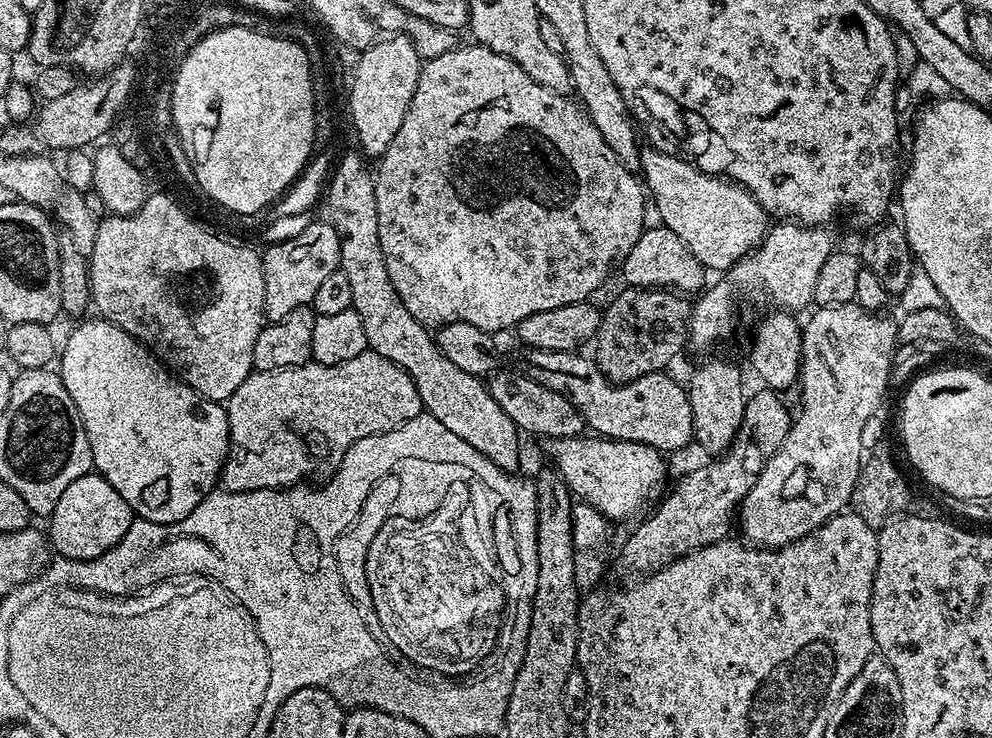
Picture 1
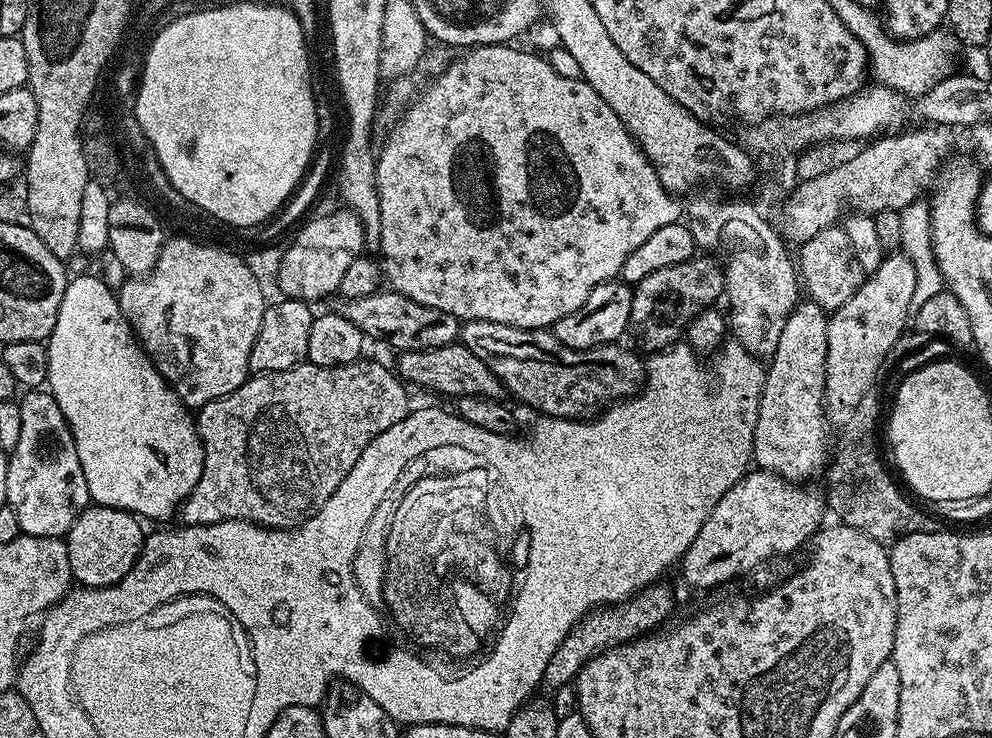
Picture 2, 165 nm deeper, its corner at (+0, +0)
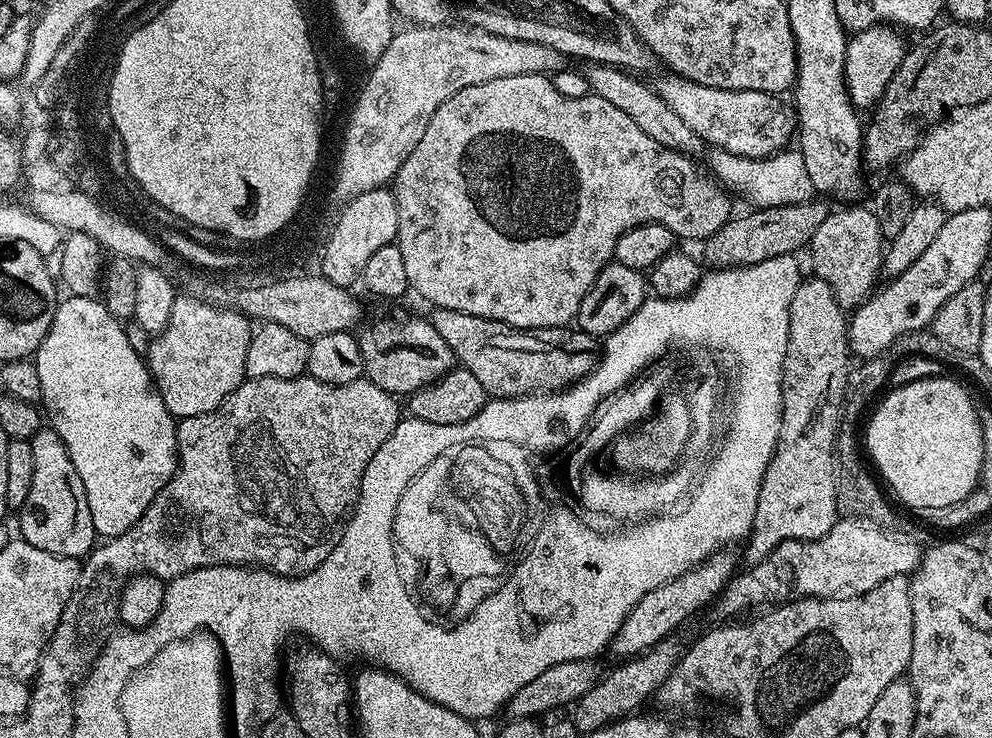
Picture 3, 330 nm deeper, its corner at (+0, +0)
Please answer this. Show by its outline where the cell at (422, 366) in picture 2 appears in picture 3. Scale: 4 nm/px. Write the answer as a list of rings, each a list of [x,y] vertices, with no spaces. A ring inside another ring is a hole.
[[[431,319],[376,320],[364,333],[359,333],[364,376],[382,386],[391,396],[407,397],[420,388],[442,378],[456,364],[456,355],[446,346],[442,334],[434,330]]]

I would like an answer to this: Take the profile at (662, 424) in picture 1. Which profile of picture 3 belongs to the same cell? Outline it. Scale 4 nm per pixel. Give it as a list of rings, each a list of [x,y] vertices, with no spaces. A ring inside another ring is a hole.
[[[436,308],[430,319],[434,330],[442,334],[446,346],[456,355],[456,364],[470,370],[489,394],[498,400],[516,396],[534,396],[559,392],[596,367],[597,357],[588,353],[590,338],[584,332],[563,328],[509,328],[495,320],[483,320],[474,314]]]

